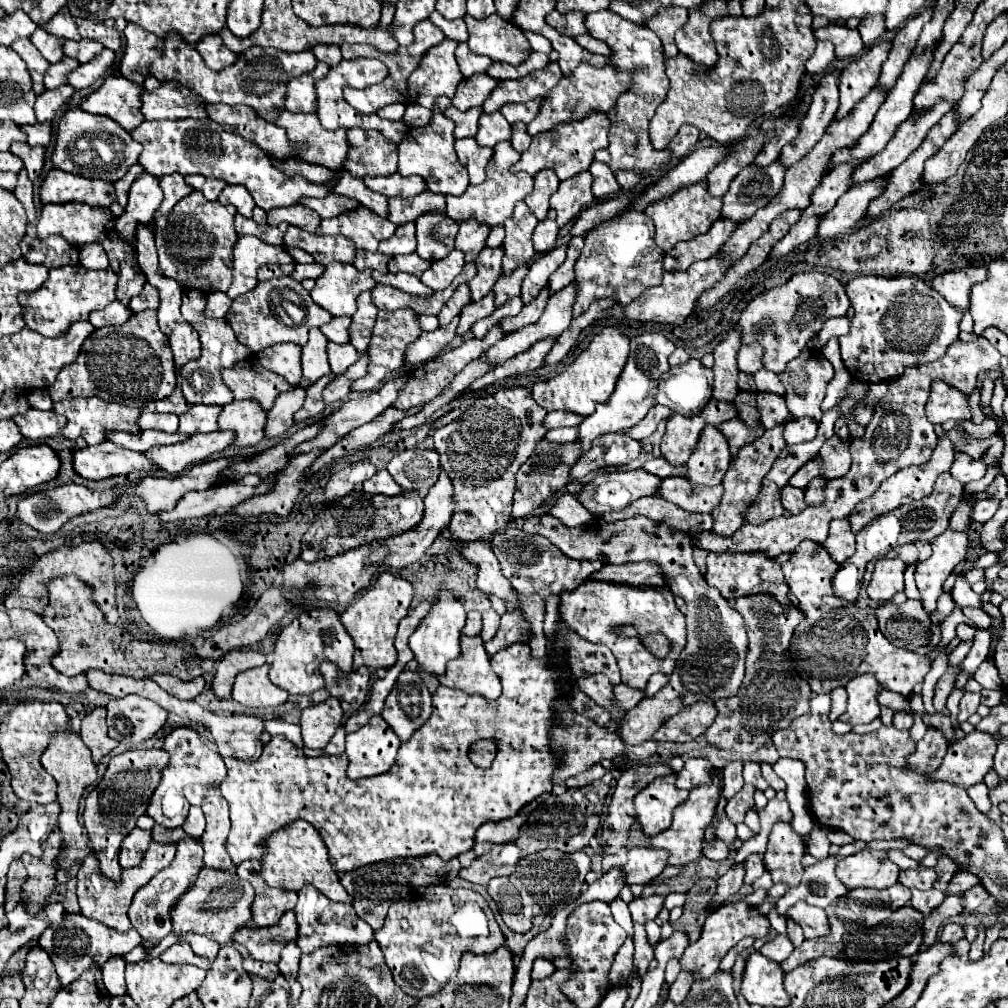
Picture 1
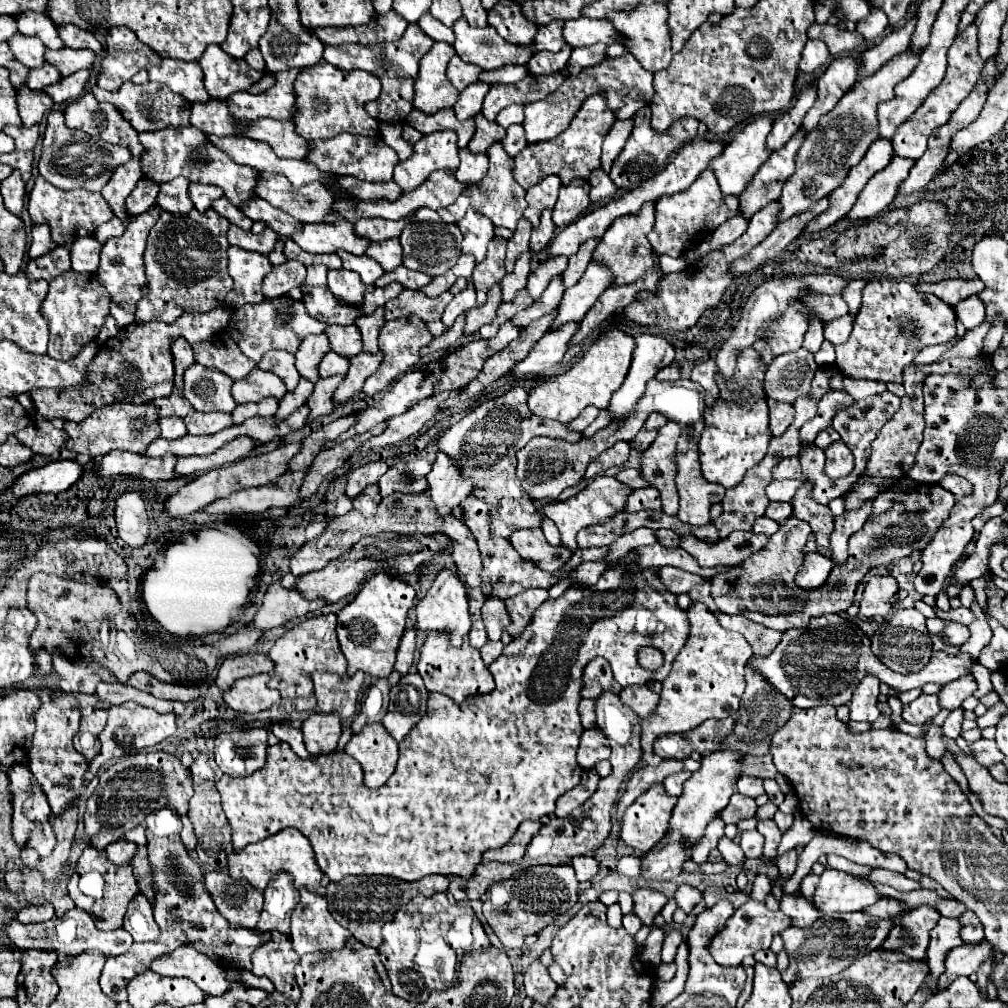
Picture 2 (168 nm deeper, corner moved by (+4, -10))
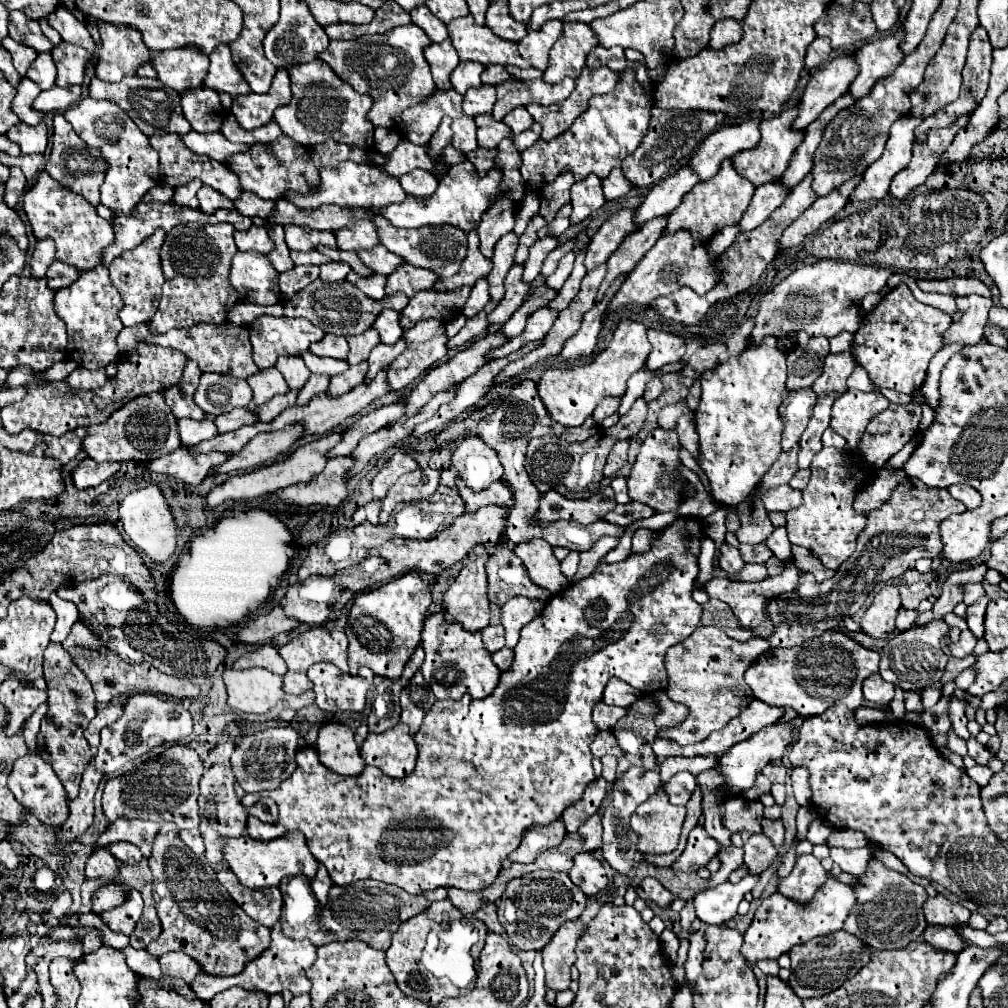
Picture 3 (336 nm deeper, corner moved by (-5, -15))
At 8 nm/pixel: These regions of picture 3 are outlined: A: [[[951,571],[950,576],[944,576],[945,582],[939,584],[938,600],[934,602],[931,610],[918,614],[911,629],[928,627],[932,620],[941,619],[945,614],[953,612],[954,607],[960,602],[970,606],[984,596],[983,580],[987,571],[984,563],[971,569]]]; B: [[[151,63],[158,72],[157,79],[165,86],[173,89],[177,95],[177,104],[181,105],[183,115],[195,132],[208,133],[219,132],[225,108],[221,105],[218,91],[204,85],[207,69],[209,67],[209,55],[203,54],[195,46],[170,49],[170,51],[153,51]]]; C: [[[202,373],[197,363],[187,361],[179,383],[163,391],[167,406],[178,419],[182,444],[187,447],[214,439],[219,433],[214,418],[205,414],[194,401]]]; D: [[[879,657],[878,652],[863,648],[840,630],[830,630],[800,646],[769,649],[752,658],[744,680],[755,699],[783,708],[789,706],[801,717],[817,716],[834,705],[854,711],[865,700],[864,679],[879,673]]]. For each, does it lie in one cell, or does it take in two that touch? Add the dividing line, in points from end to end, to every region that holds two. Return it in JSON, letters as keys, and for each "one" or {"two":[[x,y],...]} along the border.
{"A":{"two":[[982,583],[979,581],[966,582],[962,586],[962,601]]},"B":{"two":[[203,83],[194,87],[184,88],[177,95]]},"C":{"two":[[207,416],[202,419],[190,417],[178,419]]},"D":"one"}

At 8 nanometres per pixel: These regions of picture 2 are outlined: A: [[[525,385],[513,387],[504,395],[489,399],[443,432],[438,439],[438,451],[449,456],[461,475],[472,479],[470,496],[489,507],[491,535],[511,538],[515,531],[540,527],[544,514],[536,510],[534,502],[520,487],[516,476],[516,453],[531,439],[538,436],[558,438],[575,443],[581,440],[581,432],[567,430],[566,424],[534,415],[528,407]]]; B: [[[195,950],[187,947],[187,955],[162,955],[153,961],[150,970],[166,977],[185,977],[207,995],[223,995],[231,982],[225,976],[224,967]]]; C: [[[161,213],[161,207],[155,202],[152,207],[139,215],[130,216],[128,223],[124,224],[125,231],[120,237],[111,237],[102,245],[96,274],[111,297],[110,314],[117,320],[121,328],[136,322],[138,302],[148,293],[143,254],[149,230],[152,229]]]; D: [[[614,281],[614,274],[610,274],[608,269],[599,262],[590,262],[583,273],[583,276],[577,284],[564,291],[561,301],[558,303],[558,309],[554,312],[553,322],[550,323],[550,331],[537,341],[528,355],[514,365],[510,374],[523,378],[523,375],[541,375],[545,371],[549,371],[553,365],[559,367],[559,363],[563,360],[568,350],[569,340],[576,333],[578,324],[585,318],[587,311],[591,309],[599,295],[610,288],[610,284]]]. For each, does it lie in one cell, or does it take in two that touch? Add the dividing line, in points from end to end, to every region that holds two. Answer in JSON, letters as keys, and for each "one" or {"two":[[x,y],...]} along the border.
{"A":"one","B":"one","C":"one","D":{"two":[[578,323],[568,322],[557,330],[550,330]]}}

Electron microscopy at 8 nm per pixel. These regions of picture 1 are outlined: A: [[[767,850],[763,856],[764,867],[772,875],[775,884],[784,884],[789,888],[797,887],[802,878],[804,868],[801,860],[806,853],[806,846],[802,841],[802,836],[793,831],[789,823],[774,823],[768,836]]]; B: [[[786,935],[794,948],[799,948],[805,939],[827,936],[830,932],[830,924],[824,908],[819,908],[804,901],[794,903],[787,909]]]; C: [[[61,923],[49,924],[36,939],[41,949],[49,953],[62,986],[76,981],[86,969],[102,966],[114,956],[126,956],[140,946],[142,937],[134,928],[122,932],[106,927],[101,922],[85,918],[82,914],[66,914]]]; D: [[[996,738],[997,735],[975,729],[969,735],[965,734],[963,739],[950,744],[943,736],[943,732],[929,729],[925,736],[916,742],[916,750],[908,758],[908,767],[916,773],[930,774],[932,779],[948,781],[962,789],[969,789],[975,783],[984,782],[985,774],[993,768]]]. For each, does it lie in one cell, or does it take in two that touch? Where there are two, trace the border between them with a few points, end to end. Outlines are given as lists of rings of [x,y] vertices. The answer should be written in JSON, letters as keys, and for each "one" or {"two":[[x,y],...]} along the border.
{"A":"one","B":{"two":[[786,920],[792,919],[802,929],[803,935],[806,938]]},"C":"one","D":{"two":[[950,744],[940,765],[931,775]]}}

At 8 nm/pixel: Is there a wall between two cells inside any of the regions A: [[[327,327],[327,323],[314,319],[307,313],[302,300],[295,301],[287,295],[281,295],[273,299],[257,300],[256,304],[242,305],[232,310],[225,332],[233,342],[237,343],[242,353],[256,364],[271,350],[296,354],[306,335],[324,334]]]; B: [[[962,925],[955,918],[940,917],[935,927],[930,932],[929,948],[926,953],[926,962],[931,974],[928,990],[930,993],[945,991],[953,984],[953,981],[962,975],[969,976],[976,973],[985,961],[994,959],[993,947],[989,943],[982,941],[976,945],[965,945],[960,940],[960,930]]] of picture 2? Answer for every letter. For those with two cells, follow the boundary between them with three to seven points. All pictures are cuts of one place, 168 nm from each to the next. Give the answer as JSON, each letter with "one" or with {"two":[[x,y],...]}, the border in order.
{"A":"one","B":{"two":[[961,945],[954,946],[944,955],[943,969],[934,980],[935,992]]}}

